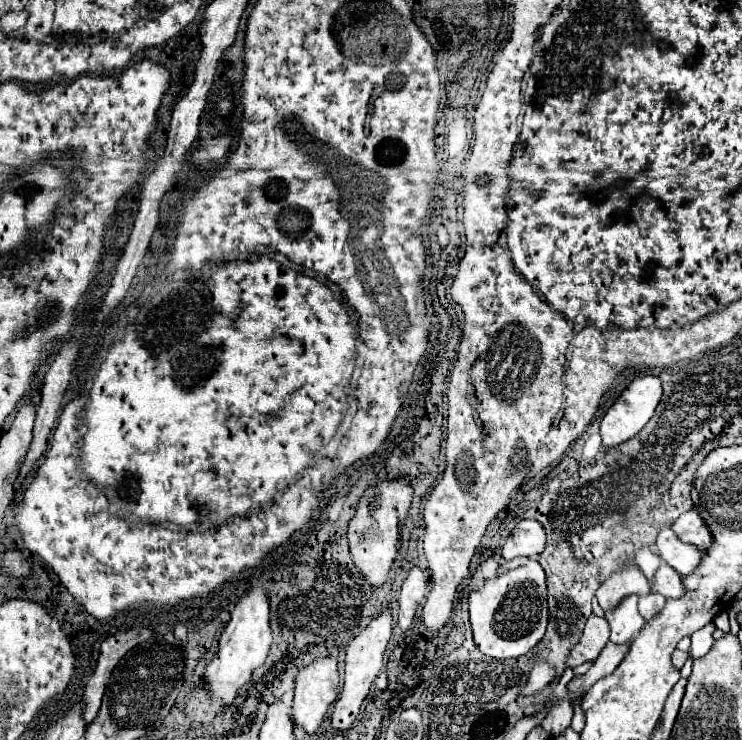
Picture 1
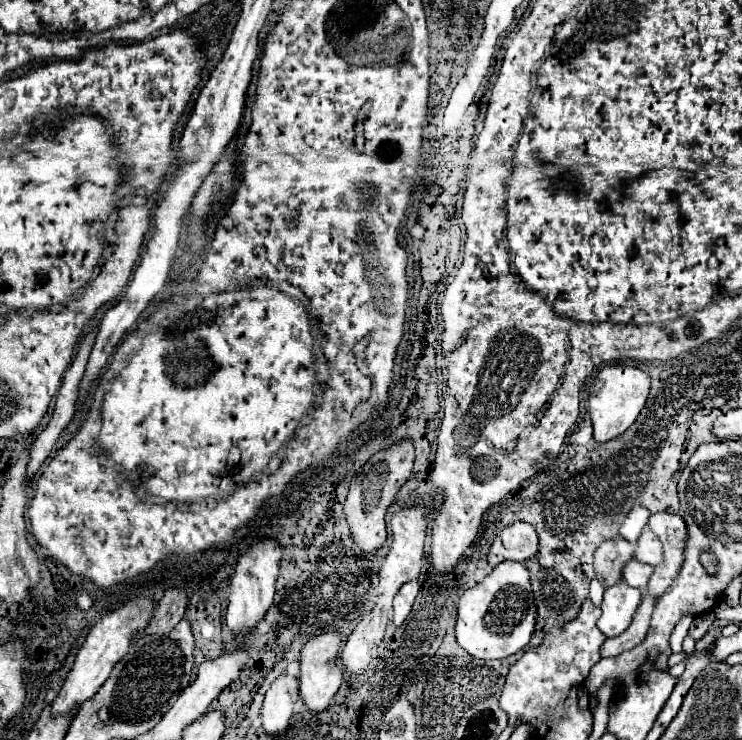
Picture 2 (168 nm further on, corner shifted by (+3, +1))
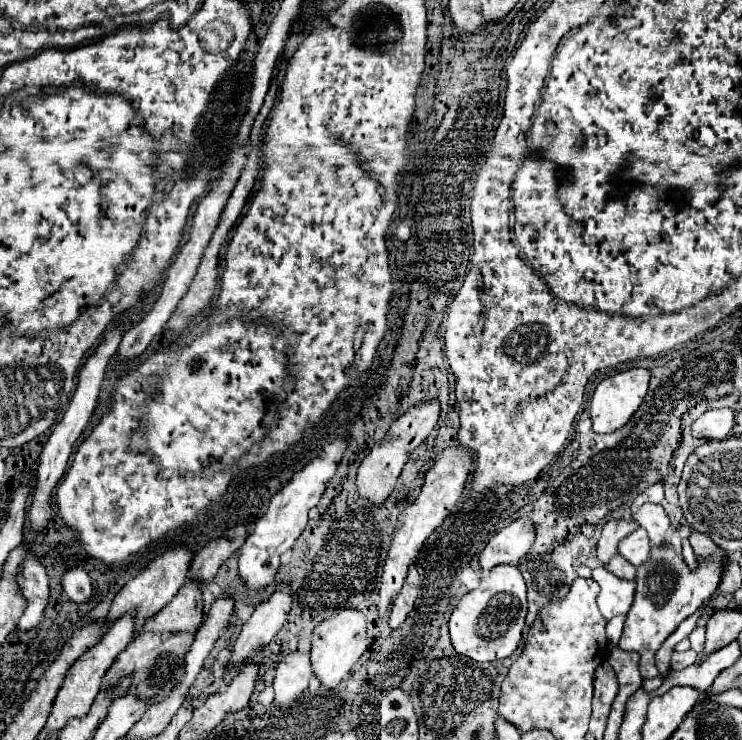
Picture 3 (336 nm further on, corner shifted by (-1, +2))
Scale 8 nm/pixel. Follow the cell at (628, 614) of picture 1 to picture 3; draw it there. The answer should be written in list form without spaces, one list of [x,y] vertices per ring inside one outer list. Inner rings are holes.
[[[603,567],[593,569],[593,579],[599,583],[601,593],[597,595],[597,605],[601,615],[611,621],[617,615],[627,615],[635,599],[635,583],[627,579],[617,579],[609,575]]]

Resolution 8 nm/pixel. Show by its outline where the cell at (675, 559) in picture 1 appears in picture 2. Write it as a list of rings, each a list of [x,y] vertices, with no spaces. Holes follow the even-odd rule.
[[[649,528],[641,532],[633,558],[651,566],[661,564],[661,542],[657,540],[657,536],[653,536],[653,532],[649,532]]]

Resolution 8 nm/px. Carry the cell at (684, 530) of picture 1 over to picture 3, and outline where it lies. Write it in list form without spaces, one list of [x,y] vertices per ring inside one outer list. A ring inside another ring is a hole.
[[[645,503],[635,515],[633,519],[647,529],[653,547],[663,547],[667,543],[667,535],[671,531],[671,521],[665,513],[665,509],[661,505],[655,503]]]

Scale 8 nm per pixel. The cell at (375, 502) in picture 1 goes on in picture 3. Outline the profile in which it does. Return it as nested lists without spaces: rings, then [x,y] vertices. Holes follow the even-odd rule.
[[[433,399],[433,401],[427,401],[427,403],[421,403],[417,407],[411,407],[405,415],[401,415],[393,425],[391,429],[387,431],[385,439],[379,441],[371,453],[361,461],[361,467],[359,467],[359,473],[357,473],[357,493],[359,497],[367,499],[369,503],[373,503],[375,507],[381,507],[387,497],[393,493],[393,487],[407,463],[407,457],[413,453],[415,447],[419,447],[427,437],[429,433],[433,431],[437,419],[439,419],[439,401]]]

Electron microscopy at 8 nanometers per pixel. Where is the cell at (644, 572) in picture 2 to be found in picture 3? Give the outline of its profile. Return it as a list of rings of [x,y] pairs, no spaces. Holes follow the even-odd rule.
[[[615,555],[607,565],[605,565],[607,571],[611,571],[613,575],[617,577],[623,577],[623,579],[629,579],[629,581],[635,581],[635,575],[637,575],[637,569],[633,565],[629,565],[629,561],[621,555]]]

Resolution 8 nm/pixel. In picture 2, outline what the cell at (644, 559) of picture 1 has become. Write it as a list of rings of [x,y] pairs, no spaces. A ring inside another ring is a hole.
[[[635,506],[635,508],[625,516],[619,534],[625,536],[631,544],[635,544],[635,542],[637,542],[637,536],[641,534],[641,530],[643,530],[645,524],[647,524],[647,518],[649,518],[649,510],[647,510],[645,506]]]

